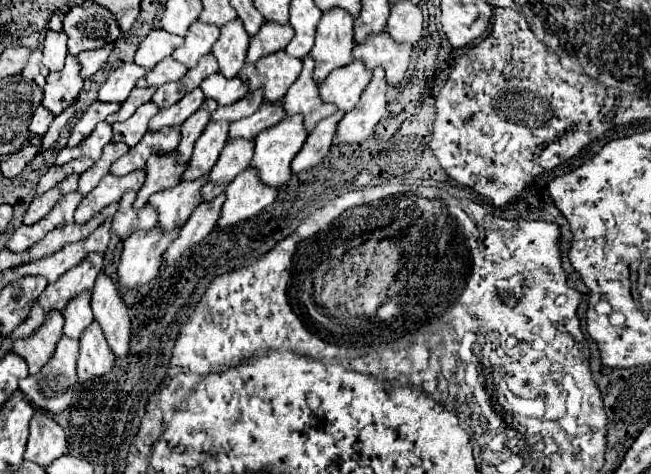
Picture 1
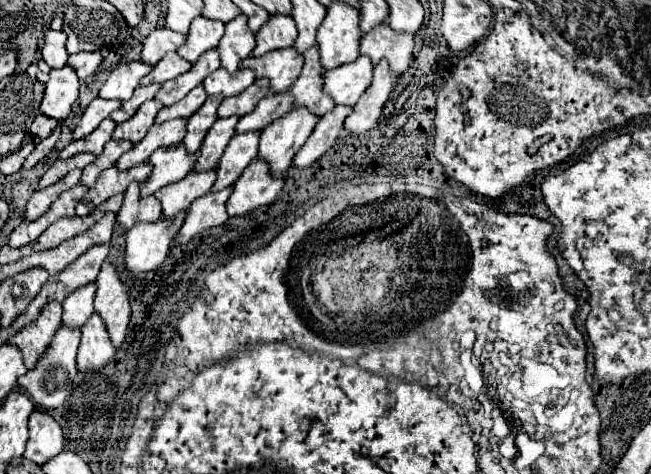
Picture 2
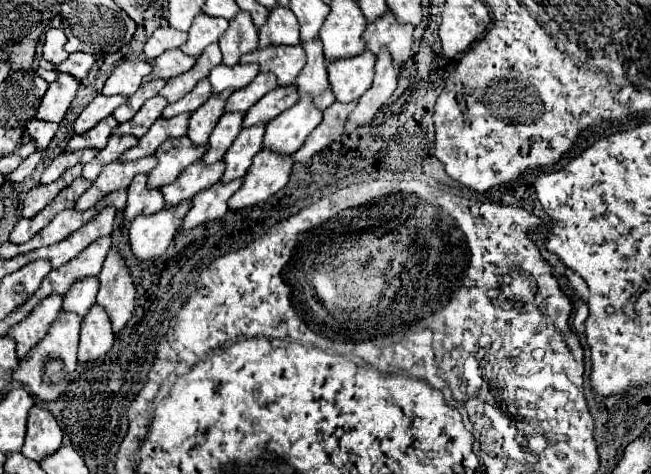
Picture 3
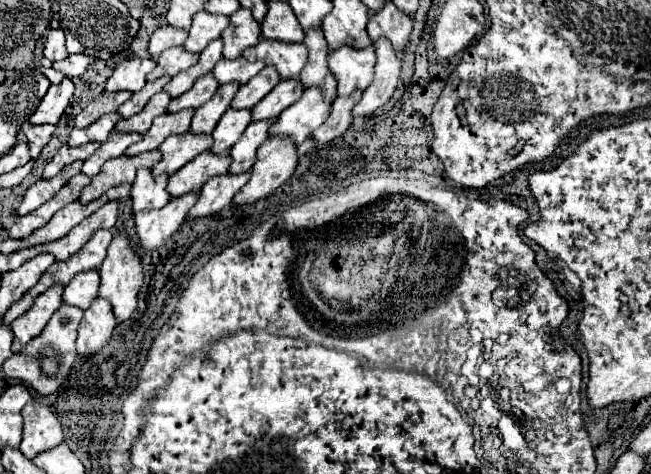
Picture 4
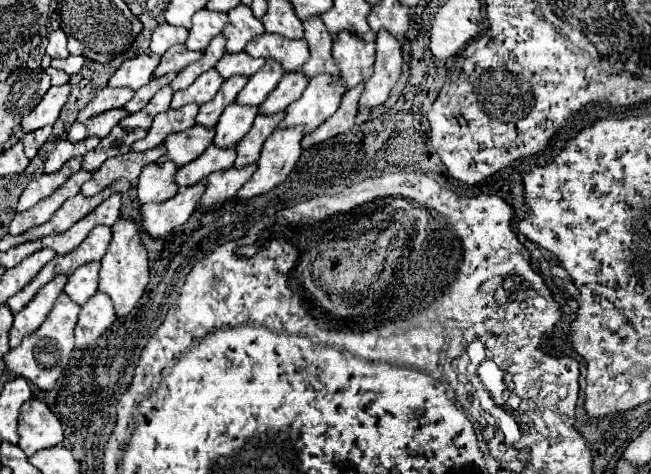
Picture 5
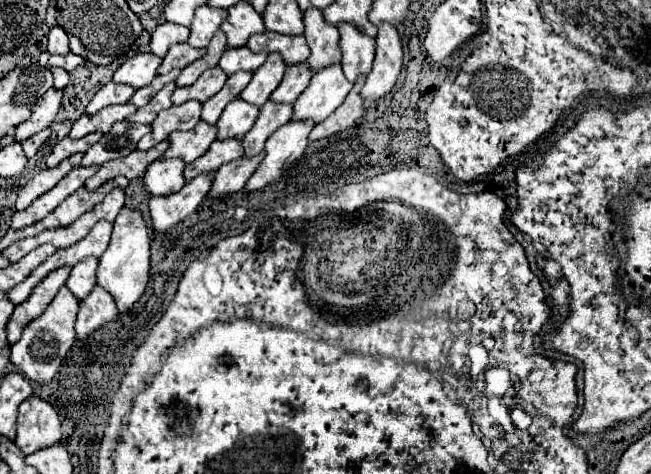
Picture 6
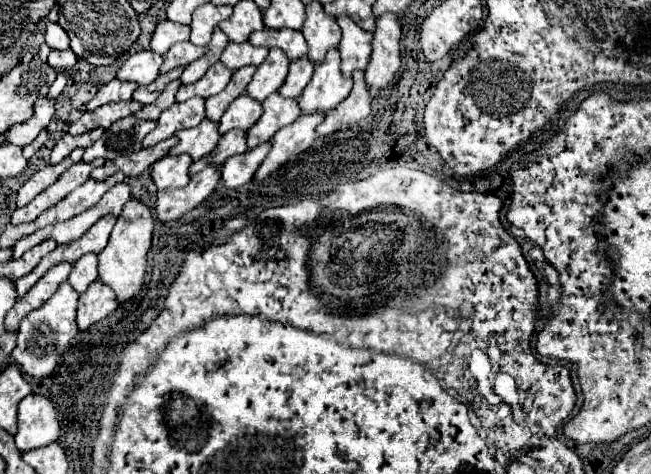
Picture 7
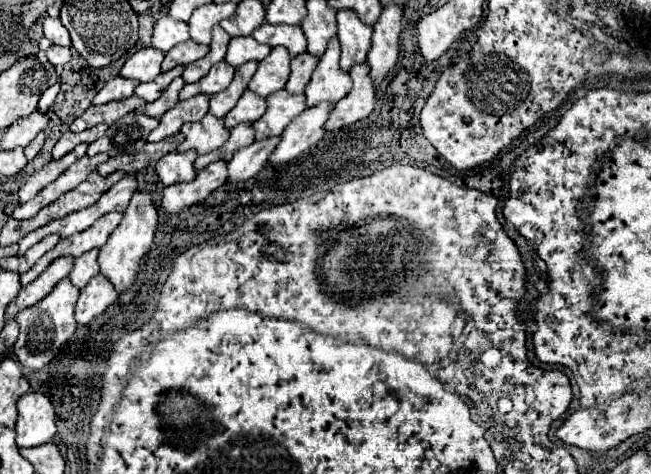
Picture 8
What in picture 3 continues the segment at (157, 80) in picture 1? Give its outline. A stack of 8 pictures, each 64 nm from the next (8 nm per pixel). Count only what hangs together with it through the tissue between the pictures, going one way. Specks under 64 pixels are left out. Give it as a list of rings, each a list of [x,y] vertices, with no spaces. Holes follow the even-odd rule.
[[[180,48],[168,50],[160,58],[156,58],[154,70],[148,76],[145,76],[142,82],[145,83],[157,79],[170,80],[170,78],[174,78],[174,76],[184,74],[186,70],[190,70],[194,66],[194,62],[196,60],[188,58],[186,54],[182,54]]]

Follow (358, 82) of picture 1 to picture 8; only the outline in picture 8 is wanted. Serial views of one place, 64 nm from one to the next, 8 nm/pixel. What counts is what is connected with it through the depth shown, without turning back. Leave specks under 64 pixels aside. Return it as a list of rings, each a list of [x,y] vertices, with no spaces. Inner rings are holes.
[[[350,10],[338,12],[338,38],[342,46],[342,58],[340,68],[344,72],[350,72],[352,66],[364,64],[368,50],[370,50],[370,36],[372,28],[364,26],[356,14]]]

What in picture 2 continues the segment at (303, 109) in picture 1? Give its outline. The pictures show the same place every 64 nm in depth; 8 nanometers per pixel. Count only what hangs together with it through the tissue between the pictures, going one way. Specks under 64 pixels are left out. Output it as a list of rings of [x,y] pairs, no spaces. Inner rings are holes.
[[[316,46],[312,50],[308,50],[304,54],[304,68],[300,78],[292,84],[290,94],[294,98],[294,108],[308,108],[312,114],[316,114],[318,118],[322,118],[326,112],[332,112],[332,108],[336,106],[332,102],[332,98],[328,98],[322,92],[322,70],[320,70],[320,60],[318,60],[318,50]]]

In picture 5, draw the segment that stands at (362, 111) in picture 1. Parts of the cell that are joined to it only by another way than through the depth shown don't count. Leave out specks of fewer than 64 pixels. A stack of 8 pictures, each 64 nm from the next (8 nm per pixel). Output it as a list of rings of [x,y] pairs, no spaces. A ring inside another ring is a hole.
[[[380,32],[376,36],[376,64],[374,76],[366,82],[366,88],[360,96],[358,108],[376,108],[382,106],[390,90],[400,78],[402,68],[402,48],[388,32]]]

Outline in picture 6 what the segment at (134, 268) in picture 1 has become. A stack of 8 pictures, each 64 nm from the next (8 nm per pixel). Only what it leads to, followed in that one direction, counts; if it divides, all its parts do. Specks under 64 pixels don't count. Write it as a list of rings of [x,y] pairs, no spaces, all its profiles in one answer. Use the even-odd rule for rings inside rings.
[[[200,174],[192,182],[188,182],[180,192],[170,194],[168,198],[152,198],[148,204],[152,228],[164,232],[186,220],[204,200],[210,186],[212,186],[212,176]]]

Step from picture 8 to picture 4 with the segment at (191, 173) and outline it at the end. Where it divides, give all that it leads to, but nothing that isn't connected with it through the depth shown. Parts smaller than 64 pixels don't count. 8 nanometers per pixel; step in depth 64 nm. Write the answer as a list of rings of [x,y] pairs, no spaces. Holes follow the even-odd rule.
[[[140,168],[136,174],[136,180],[132,184],[132,212],[140,210],[154,210],[168,204],[168,192],[166,192],[168,178],[152,178],[152,172],[148,168]]]

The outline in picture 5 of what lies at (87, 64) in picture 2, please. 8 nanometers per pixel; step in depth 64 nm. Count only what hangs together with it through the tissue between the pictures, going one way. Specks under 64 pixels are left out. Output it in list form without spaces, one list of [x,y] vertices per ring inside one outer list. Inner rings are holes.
[[[68,56],[64,60],[52,60],[52,68],[58,68],[58,70],[64,70],[66,74],[78,74],[84,66],[86,58],[84,56]]]

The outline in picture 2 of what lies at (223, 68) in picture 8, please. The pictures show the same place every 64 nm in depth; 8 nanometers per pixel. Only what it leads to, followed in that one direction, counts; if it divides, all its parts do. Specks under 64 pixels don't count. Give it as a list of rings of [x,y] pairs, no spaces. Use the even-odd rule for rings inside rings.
[[[196,86],[194,90],[190,90],[180,102],[168,106],[168,108],[162,108],[154,120],[154,124],[164,124],[168,120],[174,120],[174,118],[190,118],[206,100],[206,92],[202,86]]]

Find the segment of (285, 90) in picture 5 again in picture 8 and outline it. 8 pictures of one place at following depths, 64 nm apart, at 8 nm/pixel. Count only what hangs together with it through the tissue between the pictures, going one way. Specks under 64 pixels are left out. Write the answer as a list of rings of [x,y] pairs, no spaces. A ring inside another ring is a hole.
[[[304,52],[300,56],[294,56],[292,58],[292,72],[290,72],[290,78],[288,78],[284,88],[290,94],[302,94],[306,84],[312,78],[312,72],[314,72],[316,64],[318,64],[318,58],[312,58],[312,54],[308,54],[308,52]]]

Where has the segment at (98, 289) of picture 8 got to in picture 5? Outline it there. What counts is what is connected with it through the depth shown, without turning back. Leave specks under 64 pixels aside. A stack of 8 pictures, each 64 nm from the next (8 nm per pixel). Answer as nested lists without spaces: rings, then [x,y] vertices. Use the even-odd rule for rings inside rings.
[[[96,292],[94,298],[90,298],[80,312],[78,324],[76,324],[76,346],[88,348],[94,342],[98,342],[114,324],[116,314],[112,300],[106,294]]]

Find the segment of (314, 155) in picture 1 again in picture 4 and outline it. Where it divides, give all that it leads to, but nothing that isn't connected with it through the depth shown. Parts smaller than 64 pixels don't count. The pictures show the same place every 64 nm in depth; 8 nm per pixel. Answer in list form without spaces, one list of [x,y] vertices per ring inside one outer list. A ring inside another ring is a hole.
[[[354,94],[352,98],[336,98],[332,102],[332,110],[330,110],[330,116],[326,118],[326,122],[322,126],[318,126],[300,146],[298,146],[298,156],[304,156],[308,154],[310,150],[322,146],[322,144],[328,144],[332,142],[334,138],[342,136],[350,122],[352,122],[352,108],[358,104],[362,94]]]

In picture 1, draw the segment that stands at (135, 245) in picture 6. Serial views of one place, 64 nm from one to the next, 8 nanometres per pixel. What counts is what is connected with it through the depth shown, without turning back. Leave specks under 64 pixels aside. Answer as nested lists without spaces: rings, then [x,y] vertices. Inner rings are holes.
[[[100,274],[92,290],[92,312],[94,320],[100,324],[104,338],[114,352],[114,364],[128,356],[130,348],[130,316],[124,300],[118,294],[116,284],[110,276]]]

